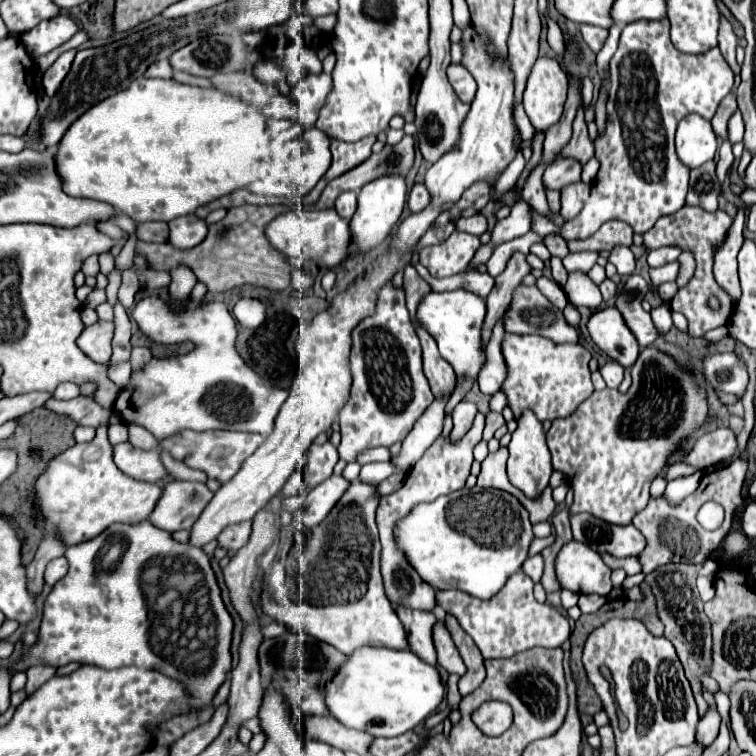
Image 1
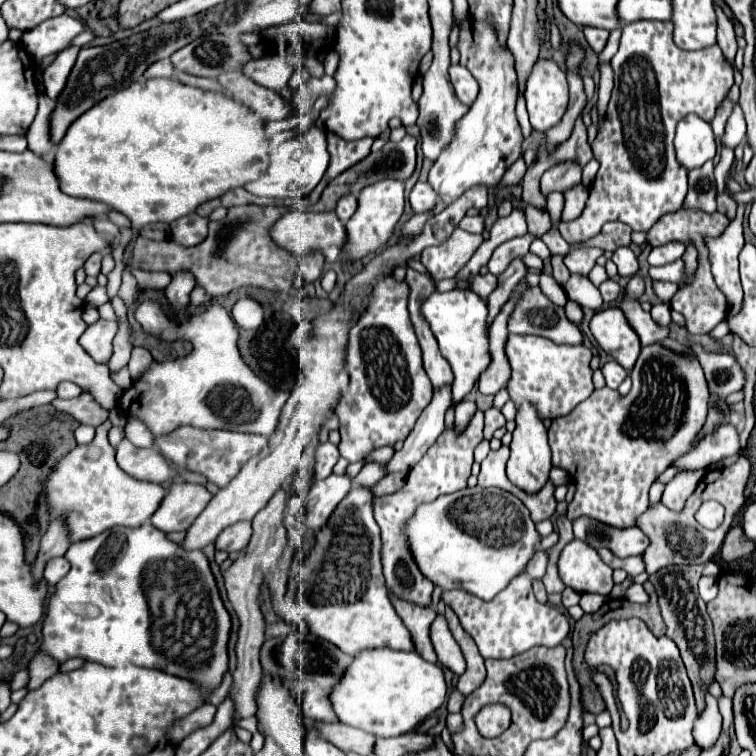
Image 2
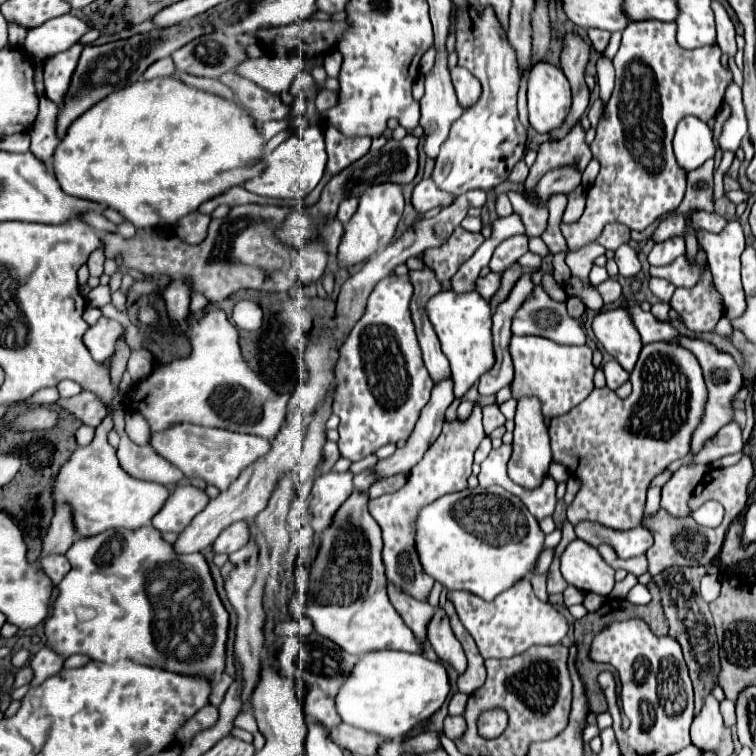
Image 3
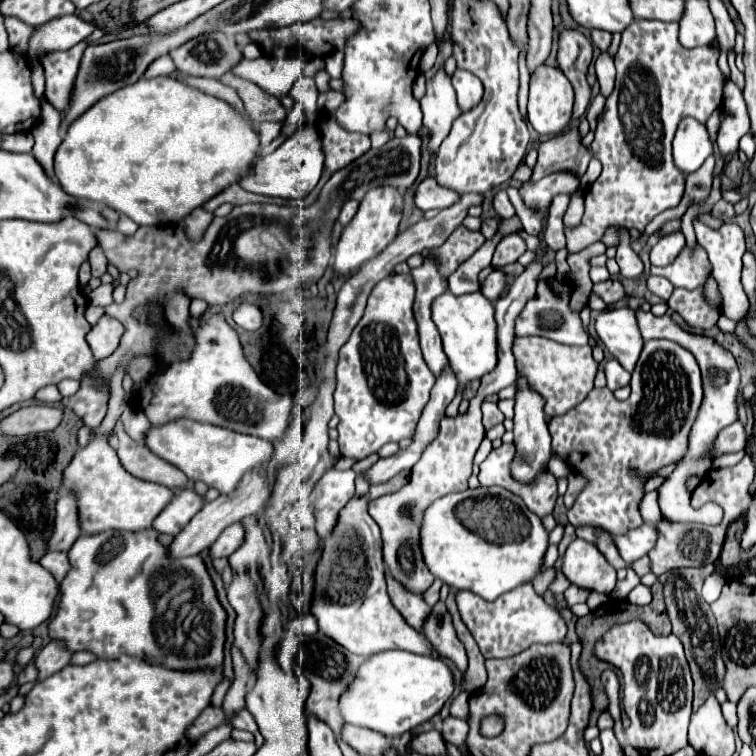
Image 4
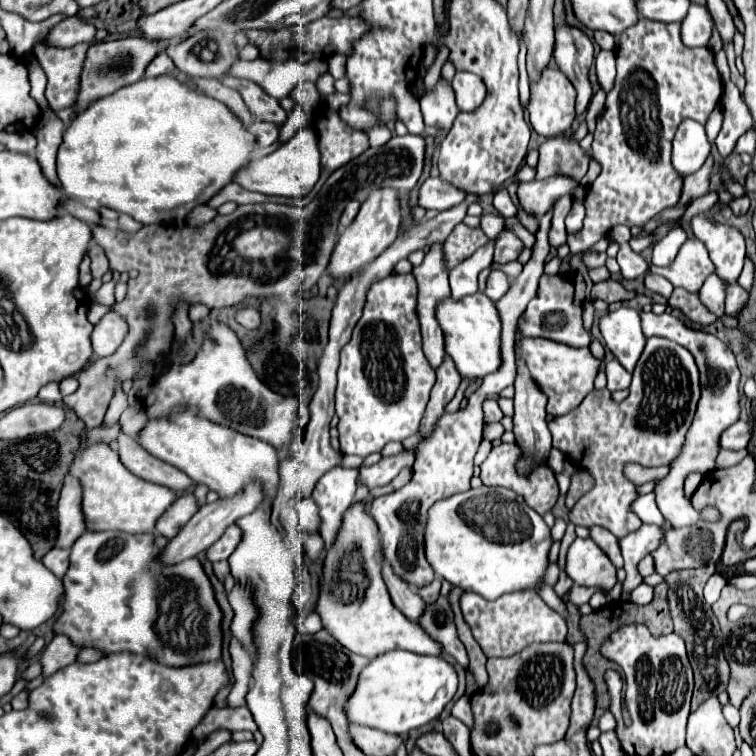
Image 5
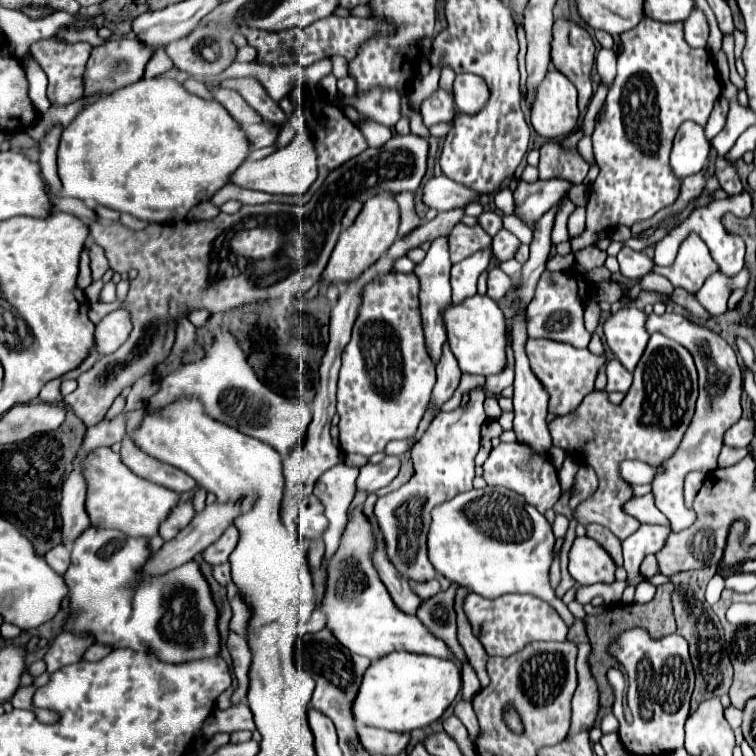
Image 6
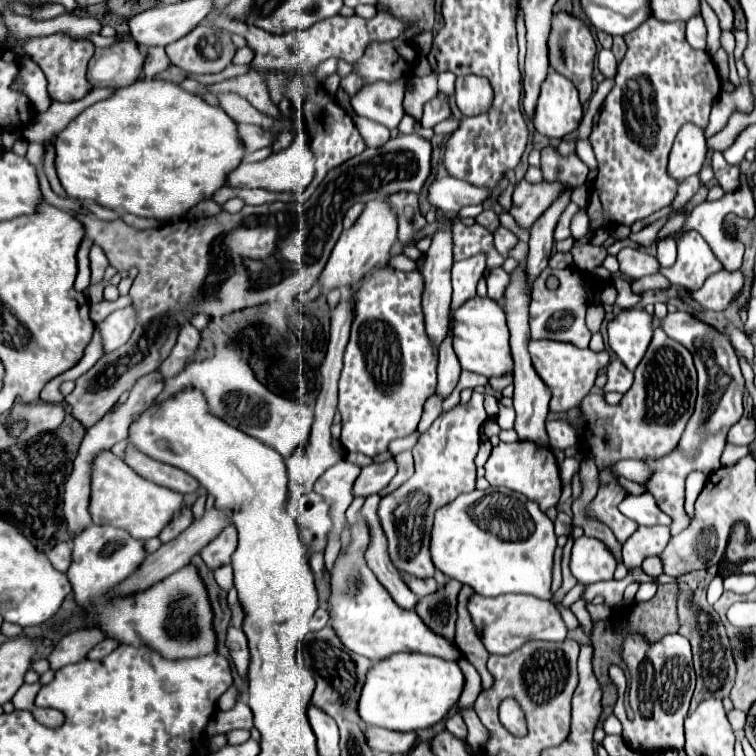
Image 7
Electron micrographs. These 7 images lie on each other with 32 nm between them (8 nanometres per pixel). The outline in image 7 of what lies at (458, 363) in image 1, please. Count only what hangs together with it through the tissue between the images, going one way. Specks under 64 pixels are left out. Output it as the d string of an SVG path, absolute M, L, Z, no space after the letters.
M476 296L464 302L456 312L452 312L452 316L456 320L454 322L454 352L464 370L484 374L486 378L512 374L514 360L510 352L510 342L508 342L510 336L508 336L504 312L498 302Z

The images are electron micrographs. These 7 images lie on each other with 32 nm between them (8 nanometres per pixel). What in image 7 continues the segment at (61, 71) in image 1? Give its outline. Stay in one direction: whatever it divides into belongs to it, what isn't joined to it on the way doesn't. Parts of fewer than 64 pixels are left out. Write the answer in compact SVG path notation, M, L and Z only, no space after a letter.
M56 32L52 36L26 38L22 42L22 52L42 68L42 72L48 80L48 92L50 92L52 100L74 102L74 100L80 100L80 98L84 98L86 94L92 92L92 84L86 78L88 62L94 56L94 44L92 42L72 40L64 32Z

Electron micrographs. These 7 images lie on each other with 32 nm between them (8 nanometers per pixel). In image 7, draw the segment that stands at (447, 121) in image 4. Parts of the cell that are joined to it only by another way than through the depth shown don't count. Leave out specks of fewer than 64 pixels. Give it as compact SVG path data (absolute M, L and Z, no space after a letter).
M438 94L436 98L432 98L426 106L424 106L424 116L420 120L422 128L434 128L438 122L446 120L450 116L450 108L448 108L448 98L444 94Z

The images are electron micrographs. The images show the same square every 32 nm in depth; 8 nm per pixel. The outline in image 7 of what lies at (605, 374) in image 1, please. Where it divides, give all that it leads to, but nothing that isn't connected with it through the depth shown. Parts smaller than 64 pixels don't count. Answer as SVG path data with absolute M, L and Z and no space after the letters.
M612 360L608 364L608 382L602 388L604 392L628 392L630 386L634 382L634 374L620 362L620 360Z

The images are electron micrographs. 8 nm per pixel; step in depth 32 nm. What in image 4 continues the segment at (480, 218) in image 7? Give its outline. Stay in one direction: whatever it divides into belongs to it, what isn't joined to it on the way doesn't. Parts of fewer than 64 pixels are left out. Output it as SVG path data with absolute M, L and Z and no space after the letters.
M496 217L488 218L482 221L480 231L482 232L482 234L484 234L486 239L490 239L495 235L500 220L501 219L499 217Z

